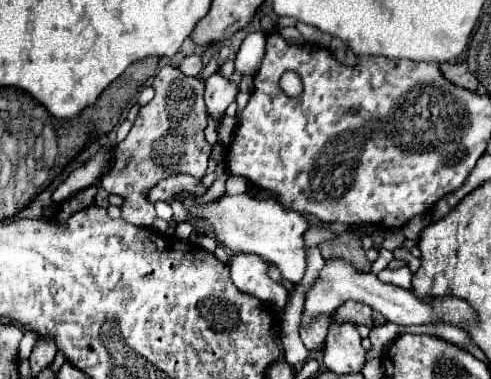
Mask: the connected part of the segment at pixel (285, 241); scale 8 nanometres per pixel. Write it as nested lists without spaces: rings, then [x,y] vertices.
[[[248,193],[240,195],[222,195],[216,201],[200,203],[194,195],[178,195],[176,201],[184,205],[190,213],[190,219],[204,221],[216,235],[218,243],[232,253],[252,253],[260,255],[264,261],[276,263],[282,277],[290,283],[298,283],[304,275],[304,243],[302,233],[308,229],[308,221],[304,215],[284,207],[274,199],[256,199]]]

